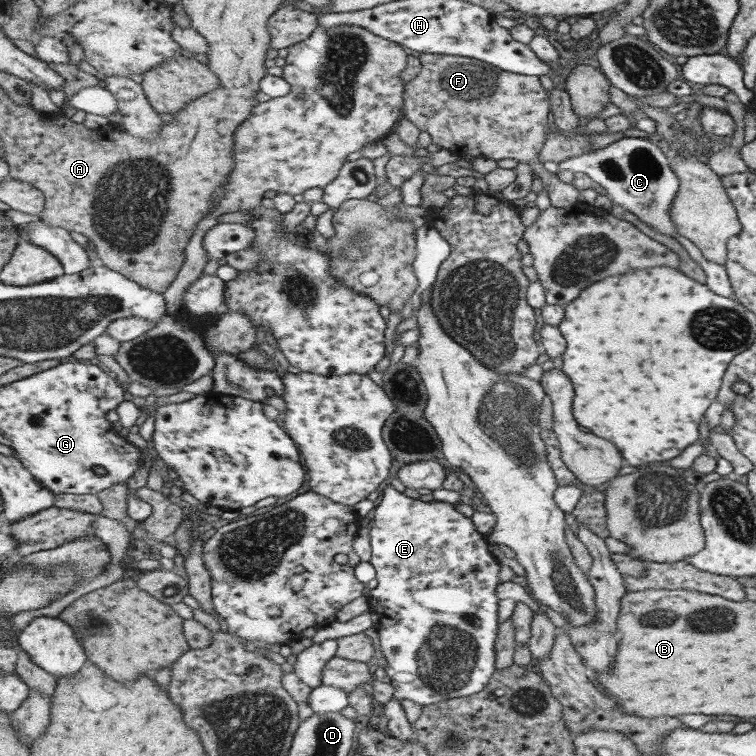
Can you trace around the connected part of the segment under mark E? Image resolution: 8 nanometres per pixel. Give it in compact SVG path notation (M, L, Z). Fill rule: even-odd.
M385 483L382 488L383 498L375 508L375 517L370 528L372 538L372 559L370 563L376 570L376 577L368 594L369 610L377 617L377 629L379 632L381 653L387 660L385 671L395 685L395 699L409 699L419 704L422 708L431 704L439 704L449 699L475 695L489 686L492 676L496 675L497 669L497 640L499 639L500 626L499 618L499 596L497 588L501 584L501 564L489 550L489 539L475 528L471 517L464 516L455 508L456 504L428 501L409 498L403 492L393 488L390 483Z

